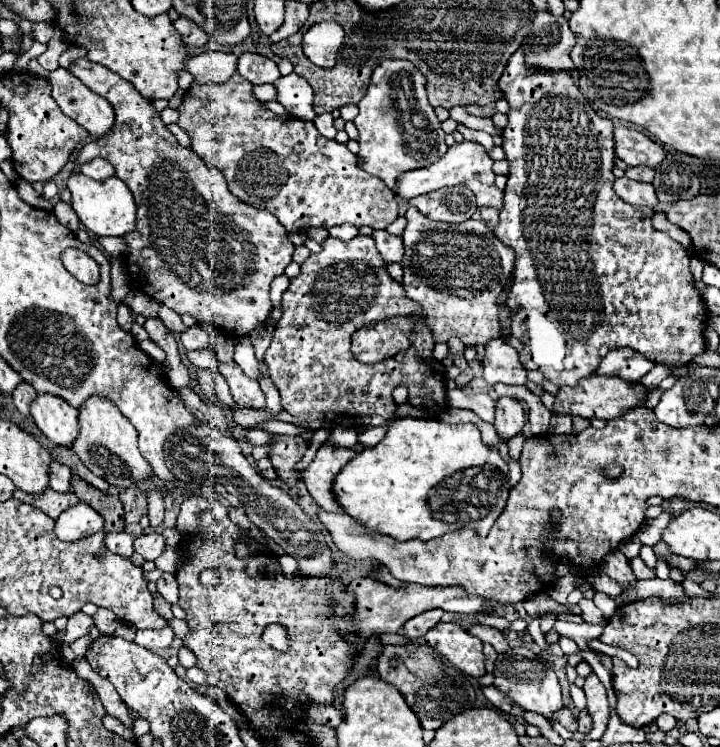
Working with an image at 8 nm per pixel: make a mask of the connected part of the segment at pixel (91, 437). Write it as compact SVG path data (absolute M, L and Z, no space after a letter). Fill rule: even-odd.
M90 397L80 407L80 435L72 449L94 475L102 477L114 487L132 487L132 481L152 481L154 477L152 467L138 449L138 433L134 425L108 399Z

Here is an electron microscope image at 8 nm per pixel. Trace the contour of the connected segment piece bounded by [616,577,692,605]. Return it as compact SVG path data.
M644 579L644 581L636 581L630 585L628 591L624 591L616 603L618 605L626 605L630 603L632 599L642 599L642 597L650 597L650 595L656 595L656 597L662 597L662 599L676 599L678 603L684 603L684 601L690 601L692 597L684 591L684 585L682 583L676 583L672 579Z

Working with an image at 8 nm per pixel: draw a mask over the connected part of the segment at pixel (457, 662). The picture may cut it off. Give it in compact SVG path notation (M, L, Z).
M438 623L436 629L430 629L426 635L426 643L444 659L448 659L460 671L482 677L484 671L484 653L482 641L470 635L458 623Z

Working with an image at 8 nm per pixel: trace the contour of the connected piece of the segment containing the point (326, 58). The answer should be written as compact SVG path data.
M322 21L312 25L304 33L304 55L318 67L332 67L336 53L344 41L344 29L334 21Z

